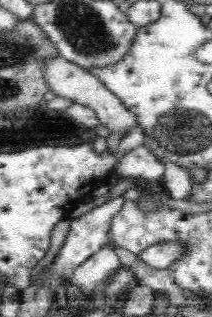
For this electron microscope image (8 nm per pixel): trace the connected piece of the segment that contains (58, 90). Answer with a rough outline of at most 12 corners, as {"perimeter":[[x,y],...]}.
{"perimeter":[[63,57],[47,65],[55,94],[86,105],[112,132],[134,117],[85,67]]}

